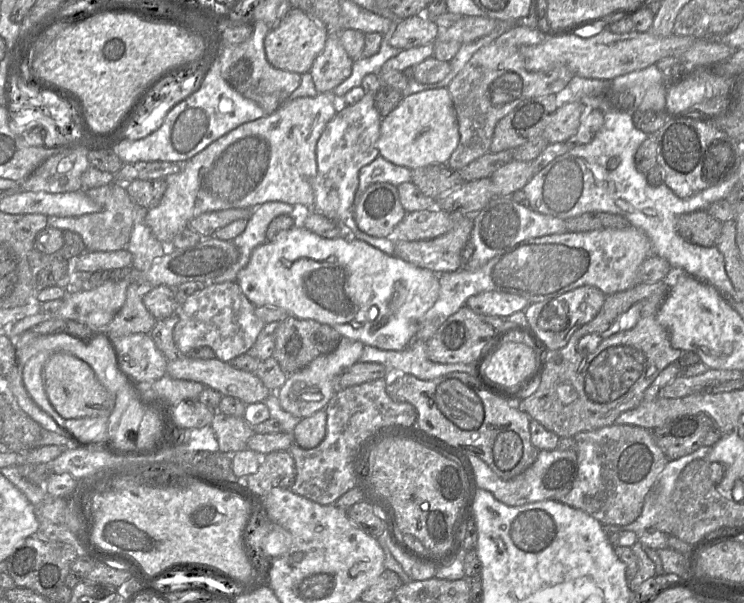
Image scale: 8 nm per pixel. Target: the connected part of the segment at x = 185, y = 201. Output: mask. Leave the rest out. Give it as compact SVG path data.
M326 92L318 93L315 97L286 101L272 114L238 126L184 162L180 172L165 177L167 188L160 203L147 211L146 225L152 234L168 247L190 220L206 212L231 208L255 209L270 201L313 208L311 183L317 175L316 146L327 123L337 114L335 96L333 92Z

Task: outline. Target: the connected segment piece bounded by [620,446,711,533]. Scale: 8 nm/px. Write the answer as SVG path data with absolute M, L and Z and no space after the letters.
M701 446L693 453L675 460L668 460L658 481L651 488L643 504L641 514L630 524L620 526L621 530L642 532L644 529L653 527L661 510L668 502L677 478L682 470L692 461L705 458L711 450L711 447Z

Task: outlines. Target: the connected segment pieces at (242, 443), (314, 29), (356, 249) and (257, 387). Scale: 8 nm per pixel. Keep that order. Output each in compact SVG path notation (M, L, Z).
M217 411L210 424L218 442L219 451L234 454L247 448L254 429L243 417Z
M290 9L278 27L264 38L265 55L275 68L304 74L309 72L315 58L324 49L328 31L326 27L301 9Z
M301 225L280 232L273 240L257 246L248 264L237 274L236 282L256 306L271 306L298 319L328 324L343 337L358 340L381 350L404 350L419 330L425 313L439 296L439 275L388 255L370 244L353 238L323 238Z
M180 355L175 360L167 361L166 374L175 379L191 380L211 387L222 394L232 396L247 404L263 402L272 392L263 384L255 373L235 368L228 362L212 359L190 358Z

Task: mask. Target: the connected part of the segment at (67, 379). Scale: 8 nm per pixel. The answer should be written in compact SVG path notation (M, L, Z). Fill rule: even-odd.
M64 352L49 357L43 368L47 397L64 419L108 416L115 405L114 396L97 379L93 369L83 360Z

